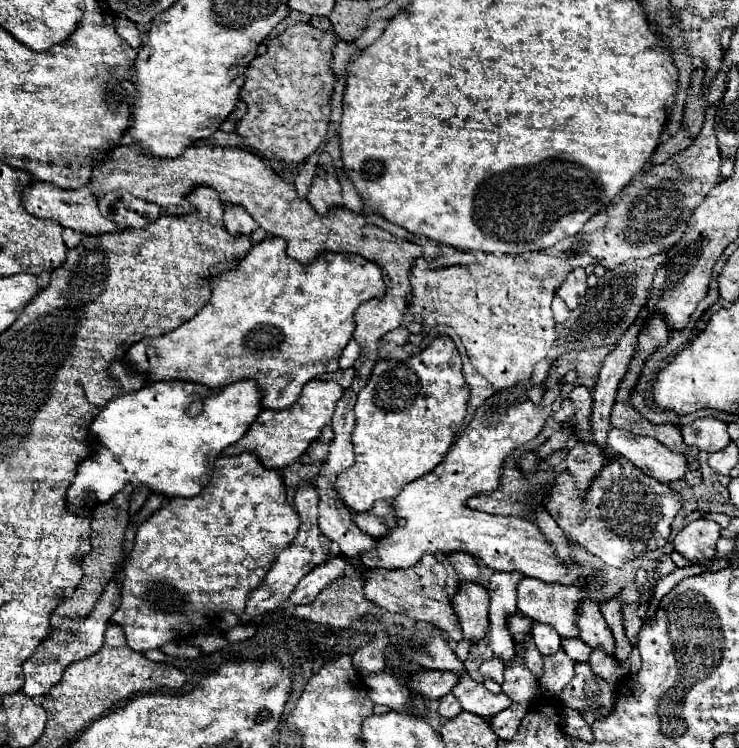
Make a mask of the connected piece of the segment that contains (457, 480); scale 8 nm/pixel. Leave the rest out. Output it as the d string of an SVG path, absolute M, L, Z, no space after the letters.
M570 370L562 382L554 384L552 388L544 390L544 384L536 384L532 388L530 382L522 382L516 384L512 388L502 388L496 390L494 396L490 396L476 412L474 418L470 420L470 424L462 430L462 434L458 436L458 440L454 442L454 446L450 448L450 452L444 456L444 460L434 468L434 472L422 476L420 480L414 480L410 484L404 486L404 490L396 496L394 506L396 506L396 516L400 520L400 528L394 528L392 532L388 532L384 538L378 540L376 548L372 552L366 552L362 556L362 564L364 568L410 568L410 564L416 564L420 560L420 556L424 554L432 554L432 556L450 556L452 552L464 552L470 554L474 558L478 558L486 568L490 568L492 572L522 572L524 576L532 576L538 578L542 582L560 582L560 584L576 584L578 576L586 578L586 584L598 580L598 584L602 582L600 576L592 576L592 568L588 568L582 562L574 562L574 564L562 564L556 554L554 548L544 542L546 538L542 536L542 532L538 530L536 524L532 524L530 520L526 520L514 516L495 516L485 512L470 510L466 506L466 502L474 496L486 496L490 492L494 492L500 484L502 472L504 472L504 462L506 458L520 446L524 446L526 442L534 440L546 418L552 412L552 402L560 396L560 390L564 384L574 384L578 378L578 374L574 370Z

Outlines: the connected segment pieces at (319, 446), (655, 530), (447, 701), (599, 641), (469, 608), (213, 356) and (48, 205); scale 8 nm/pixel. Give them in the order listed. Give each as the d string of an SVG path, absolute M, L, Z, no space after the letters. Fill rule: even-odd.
M324 428L322 430L322 434L320 434L320 438L318 440L314 440L312 442L312 446L300 456L300 462L302 464L314 464L314 462L324 462L326 460L326 456L328 456L328 446L330 446L330 442L332 442L332 436L334 436L334 432L332 432L332 428Z
M616 456L616 460L608 462L592 480L586 498L580 498L570 472L564 470L556 476L552 494L544 504L572 542L602 558L608 566L620 568L624 560L644 550L656 550L668 542L670 524L682 508L682 498L666 484L652 480L652 476L644 474L626 458ZM608 492L616 492L616 496L608 496Z
M446 694L438 700L438 714L442 718L454 718L460 712L462 712L462 708L460 708L460 702L454 698L454 694Z
M584 602L580 606L578 628L580 628L580 638L590 648L604 648L604 652L608 652L612 656L616 642L612 640L612 632L606 626L606 620L602 618L596 602Z
M458 582L456 594L452 596L452 608L460 618L464 638L470 638L476 642L486 634L486 630L488 630L488 606L490 606L490 598L488 598L488 592L484 586L474 586L472 582Z
M266 238L262 240L260 244L254 244L250 248L250 252L240 258L236 262L236 268L234 270L224 270L224 272L214 272L206 278L206 284L210 286L212 294L210 294L210 300L198 310L198 314L194 318L190 318L188 322L184 322L182 326L178 326L176 330L172 332L166 332L164 336L158 336L158 338L142 338L140 342L132 344L126 352L126 356L132 356L128 358L128 364L130 368L134 368L136 372L142 372L146 374L148 380L152 382L168 382L168 380L184 380L184 382L198 382L198 384L204 384L206 388L224 388L232 382L240 382L240 380L254 380L258 384L258 392L262 396L262 408L266 410L286 410L290 408L296 400L298 400L298 394L302 392L304 384L310 382L312 378L324 374L324 372L336 372L338 370L338 358L344 350L344 346L348 344L348 340L352 338L352 332L354 332L354 310L370 300L370 298L380 298L384 296L384 282L382 282L382 270L378 264L358 256L358 254L334 254L334 252L328 252L328 254L322 254L320 258L316 258L312 264L308 266L302 266L298 260L290 258L286 254L286 242L282 238Z
M34 182L24 190L24 208L40 220L58 222L60 226L76 230L76 232L86 234L86 236L90 236L90 234L110 234L110 232L118 230L118 226L114 222L106 220L100 214L96 196L88 188L62 190L62 188L56 188L54 184L48 184L48 182Z

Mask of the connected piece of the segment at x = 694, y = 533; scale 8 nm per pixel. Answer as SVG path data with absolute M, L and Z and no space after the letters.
M698 518L676 534L676 552L690 562L702 562L706 558L712 558L716 554L716 540L722 536L720 530L722 526L718 522Z

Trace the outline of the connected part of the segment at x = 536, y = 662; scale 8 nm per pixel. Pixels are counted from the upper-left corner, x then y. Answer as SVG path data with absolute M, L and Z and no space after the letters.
M528 636L528 644L524 644L524 664L532 670L536 678L542 674L542 654L532 644L532 636Z

